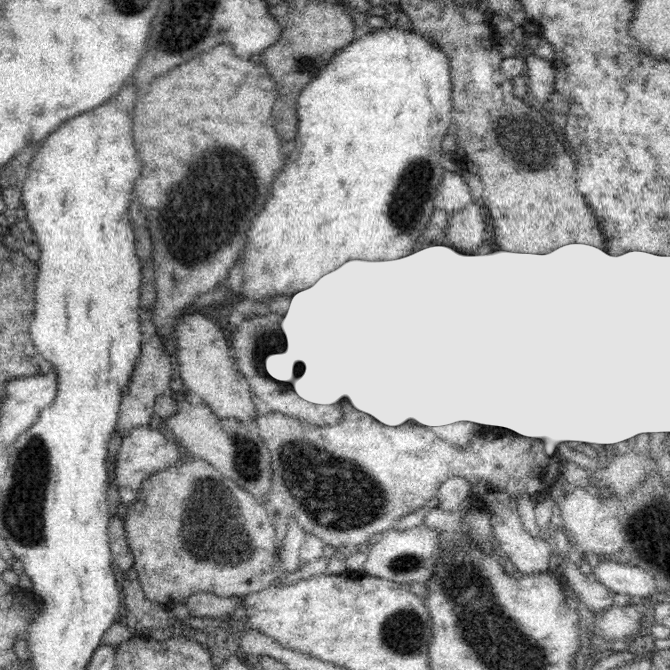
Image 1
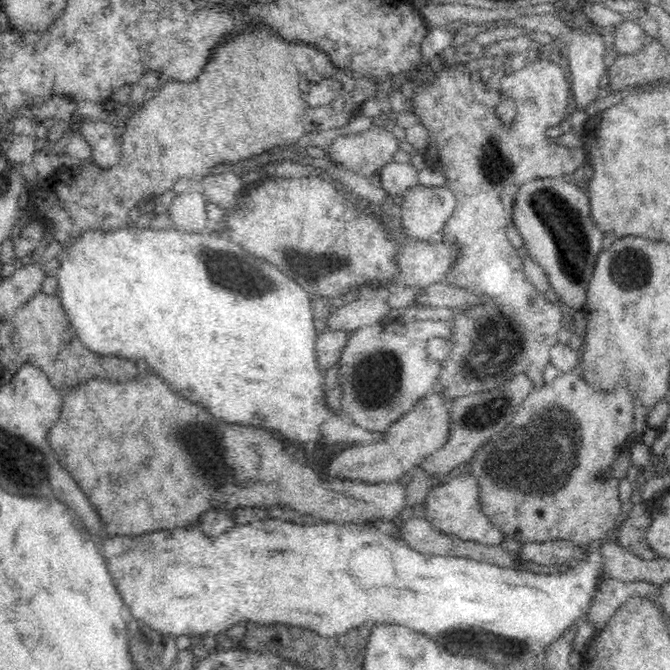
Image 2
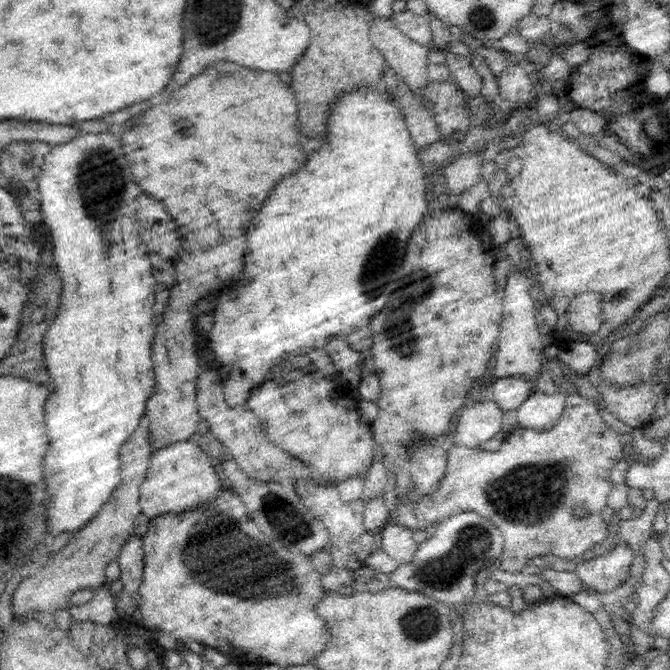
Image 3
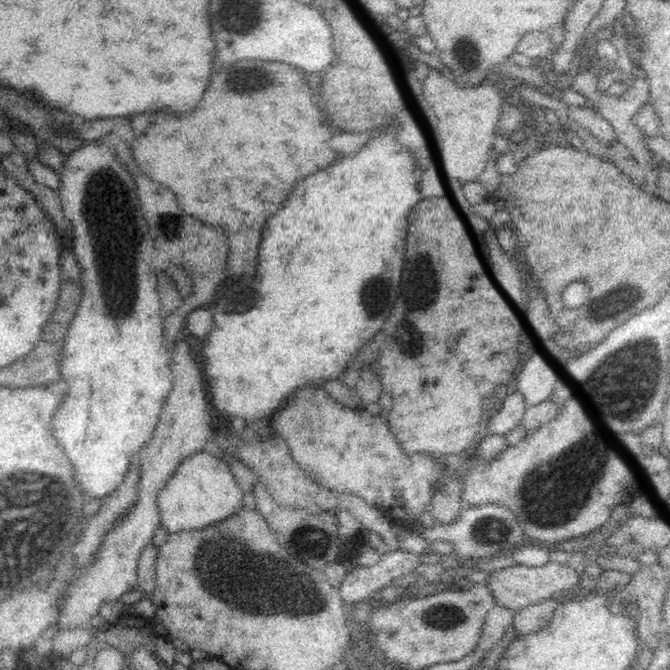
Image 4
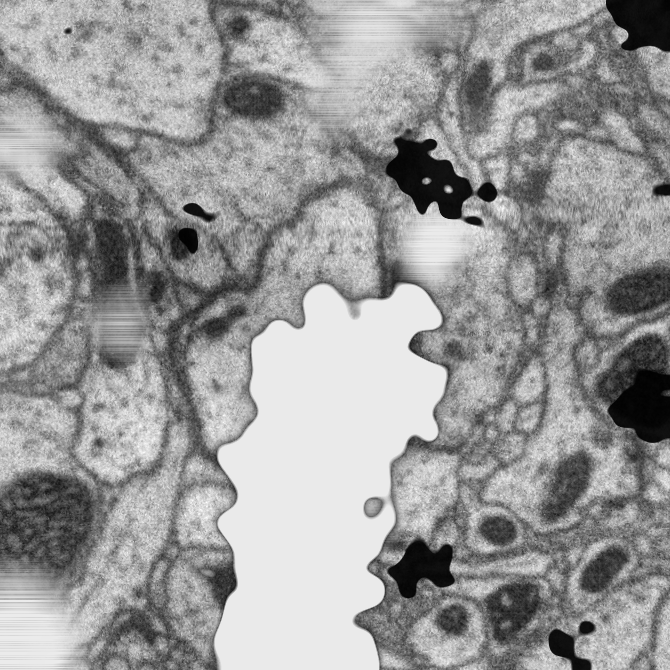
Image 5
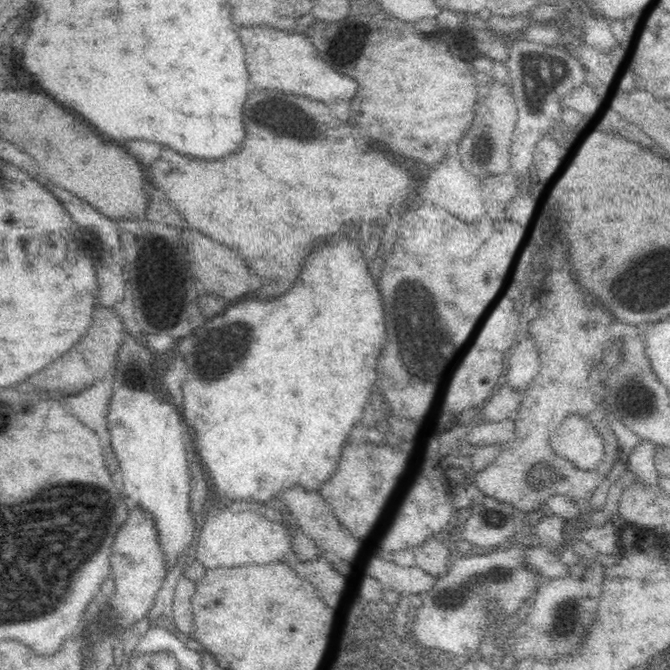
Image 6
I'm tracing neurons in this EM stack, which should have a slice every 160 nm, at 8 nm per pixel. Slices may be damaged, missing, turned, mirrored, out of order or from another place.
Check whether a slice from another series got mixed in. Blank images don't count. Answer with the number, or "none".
none

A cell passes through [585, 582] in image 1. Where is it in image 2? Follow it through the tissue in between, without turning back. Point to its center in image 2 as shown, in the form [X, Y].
[653, 62]

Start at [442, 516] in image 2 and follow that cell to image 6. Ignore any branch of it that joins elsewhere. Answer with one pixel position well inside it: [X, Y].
[228, 541]

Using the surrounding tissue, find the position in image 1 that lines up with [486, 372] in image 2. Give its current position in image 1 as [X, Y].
[303, 487]

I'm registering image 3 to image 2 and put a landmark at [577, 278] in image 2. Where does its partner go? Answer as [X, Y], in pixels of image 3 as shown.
[399, 575]

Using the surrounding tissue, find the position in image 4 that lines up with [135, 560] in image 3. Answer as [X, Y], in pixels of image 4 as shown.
[138, 558]

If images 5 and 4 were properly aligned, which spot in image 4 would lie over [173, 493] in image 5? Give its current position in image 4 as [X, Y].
[177, 491]

